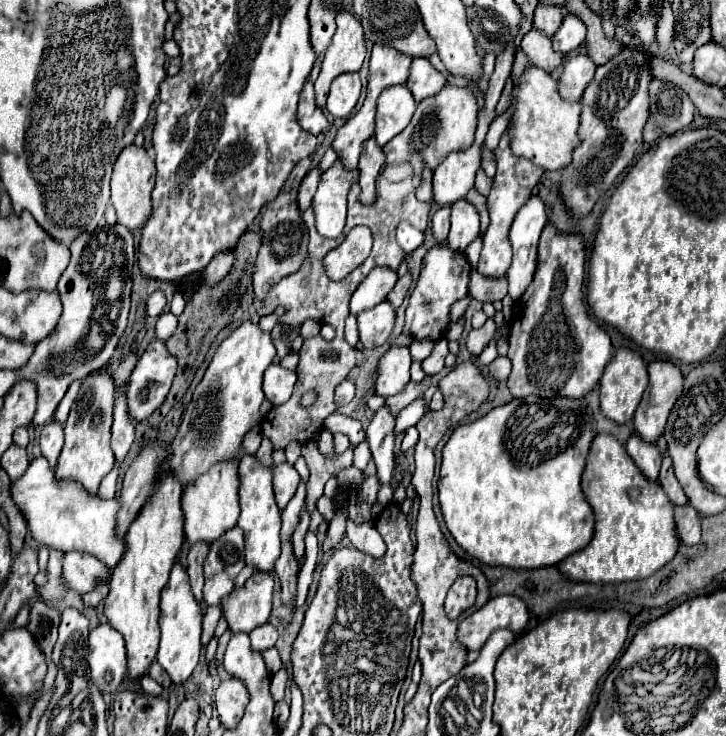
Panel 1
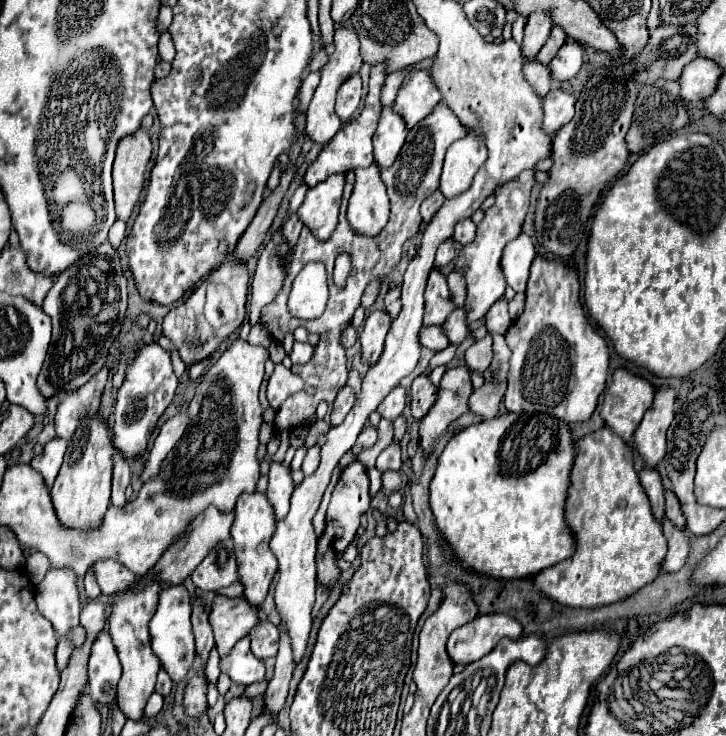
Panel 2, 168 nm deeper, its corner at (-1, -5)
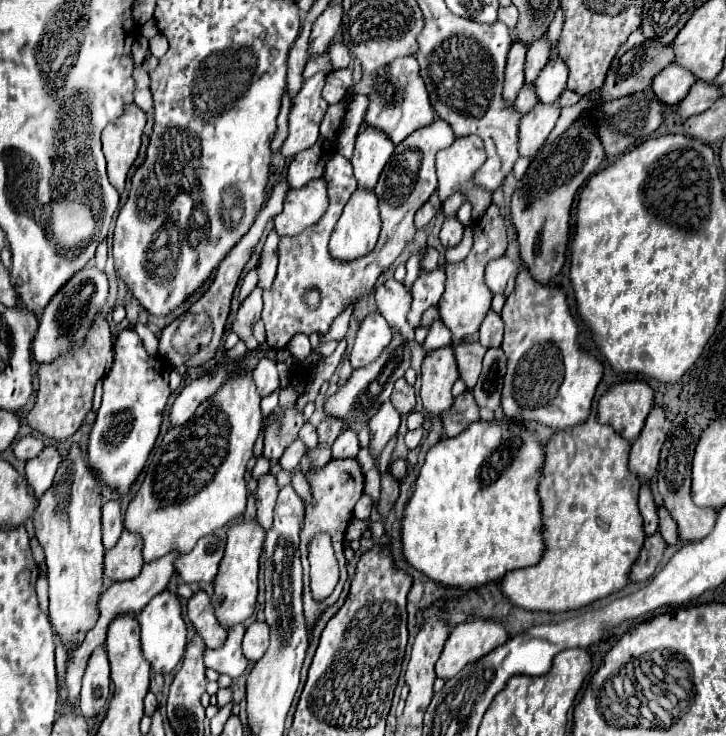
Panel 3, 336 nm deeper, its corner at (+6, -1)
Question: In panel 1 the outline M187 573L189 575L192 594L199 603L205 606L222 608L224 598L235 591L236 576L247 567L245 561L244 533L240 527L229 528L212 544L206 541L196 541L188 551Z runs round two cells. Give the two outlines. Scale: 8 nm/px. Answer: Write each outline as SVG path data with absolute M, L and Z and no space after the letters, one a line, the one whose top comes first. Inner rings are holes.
M235 526L210 545L203 566L203 604L222 608L224 598L235 591L236 576L244 567L247 567L244 533Z
M196 541L196 543L191 544L187 557L187 573L189 575L191 591L201 604L203 604L203 588L205 585L203 566L208 556L210 545L206 541Z

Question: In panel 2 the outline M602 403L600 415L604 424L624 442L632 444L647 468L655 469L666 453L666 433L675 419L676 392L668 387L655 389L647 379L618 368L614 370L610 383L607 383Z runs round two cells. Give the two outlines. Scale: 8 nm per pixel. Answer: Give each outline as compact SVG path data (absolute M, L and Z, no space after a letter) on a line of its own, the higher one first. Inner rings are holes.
M618 368L614 370L610 383L607 383L606 391L603 393L600 415L604 424L613 429L624 442L633 444L634 433L645 415L645 411L653 405L655 399L655 387L643 377L636 376L630 370Z
M668 387L656 389L653 405L648 411L645 411L645 415L643 415L639 427L634 433L634 441L632 444L635 452L639 453L645 461L644 464L647 468L655 469L658 462L664 459L666 453L666 433L669 426L673 423L673 419L675 419L675 408L676 392Z

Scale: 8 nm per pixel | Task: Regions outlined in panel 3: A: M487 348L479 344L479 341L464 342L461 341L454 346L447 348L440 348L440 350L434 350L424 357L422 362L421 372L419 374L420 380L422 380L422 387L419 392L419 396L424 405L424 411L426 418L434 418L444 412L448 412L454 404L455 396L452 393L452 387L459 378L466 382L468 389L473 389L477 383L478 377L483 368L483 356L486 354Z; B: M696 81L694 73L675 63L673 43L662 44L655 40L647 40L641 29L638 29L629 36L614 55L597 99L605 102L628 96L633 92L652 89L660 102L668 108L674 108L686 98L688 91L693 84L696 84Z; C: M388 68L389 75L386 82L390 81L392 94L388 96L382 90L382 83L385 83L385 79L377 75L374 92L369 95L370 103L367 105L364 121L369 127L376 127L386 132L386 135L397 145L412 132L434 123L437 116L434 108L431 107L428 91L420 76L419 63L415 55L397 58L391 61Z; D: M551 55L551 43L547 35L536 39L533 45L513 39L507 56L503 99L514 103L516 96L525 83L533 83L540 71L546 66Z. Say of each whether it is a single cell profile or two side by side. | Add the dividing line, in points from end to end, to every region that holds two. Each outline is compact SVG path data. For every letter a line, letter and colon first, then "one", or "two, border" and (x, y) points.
A: two, border (453, 346), (454, 359), (457, 363), (460, 377)
B: two, border (674, 63), (666, 65), (653, 78), (651, 88)
C: one
D: two, border (528, 46), (523, 66), (525, 82)

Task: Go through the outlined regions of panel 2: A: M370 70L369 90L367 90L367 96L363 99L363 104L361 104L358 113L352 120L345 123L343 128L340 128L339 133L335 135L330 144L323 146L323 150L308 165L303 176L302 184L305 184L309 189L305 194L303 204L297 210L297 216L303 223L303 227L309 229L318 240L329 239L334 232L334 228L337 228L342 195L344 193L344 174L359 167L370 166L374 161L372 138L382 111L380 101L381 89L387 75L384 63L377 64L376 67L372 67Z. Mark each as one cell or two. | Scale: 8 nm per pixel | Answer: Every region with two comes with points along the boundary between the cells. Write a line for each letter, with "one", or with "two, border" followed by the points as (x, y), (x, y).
A: two, border (343, 175), (329, 175), (309, 188)

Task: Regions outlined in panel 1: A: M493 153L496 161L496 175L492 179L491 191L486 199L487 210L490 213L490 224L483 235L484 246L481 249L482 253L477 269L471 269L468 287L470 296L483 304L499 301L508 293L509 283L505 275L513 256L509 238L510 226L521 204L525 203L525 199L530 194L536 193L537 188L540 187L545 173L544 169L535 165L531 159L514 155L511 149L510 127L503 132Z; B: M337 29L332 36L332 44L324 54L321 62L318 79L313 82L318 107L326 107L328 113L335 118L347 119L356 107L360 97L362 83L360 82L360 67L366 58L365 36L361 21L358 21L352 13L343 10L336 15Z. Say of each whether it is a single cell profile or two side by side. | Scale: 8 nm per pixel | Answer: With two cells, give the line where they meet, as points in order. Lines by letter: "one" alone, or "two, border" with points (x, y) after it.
A: two, border (477, 267), (477, 270), (486, 276), (504, 276)
B: two, border (357, 72), (344, 72), (331, 81), (325, 105)

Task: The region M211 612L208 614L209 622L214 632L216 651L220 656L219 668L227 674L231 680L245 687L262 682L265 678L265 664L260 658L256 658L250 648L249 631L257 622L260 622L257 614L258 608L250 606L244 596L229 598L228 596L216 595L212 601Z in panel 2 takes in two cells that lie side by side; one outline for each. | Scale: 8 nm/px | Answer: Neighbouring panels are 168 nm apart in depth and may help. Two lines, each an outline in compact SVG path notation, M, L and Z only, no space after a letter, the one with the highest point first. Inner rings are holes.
M216 595L212 601L209 622L214 632L216 651L220 657L228 656L233 646L249 635L249 631L257 622L258 608L250 606L244 596L229 598Z
M249 635L241 638L228 656L220 657L219 668L231 680L245 687L262 682L265 678L265 664L256 658L250 648Z

